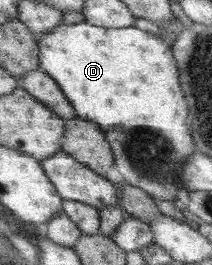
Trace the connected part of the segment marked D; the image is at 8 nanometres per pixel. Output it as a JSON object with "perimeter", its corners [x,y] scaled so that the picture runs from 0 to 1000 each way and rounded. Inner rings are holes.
{"perimeter":[[[392,72],[354,91],[283,91],[184,140],[184,181],[193,260],[311,355],[363,442],[458,464],[491,498],[538,566],[542,615],[580,679],[665,706],[745,762],[877,755],[892,725],[863,713],[844,683],[844,638],[925,570],[887,479],[887,389],[849,321],[844,245],[792,158],[632,98],[509,109],[420,91]]]}

